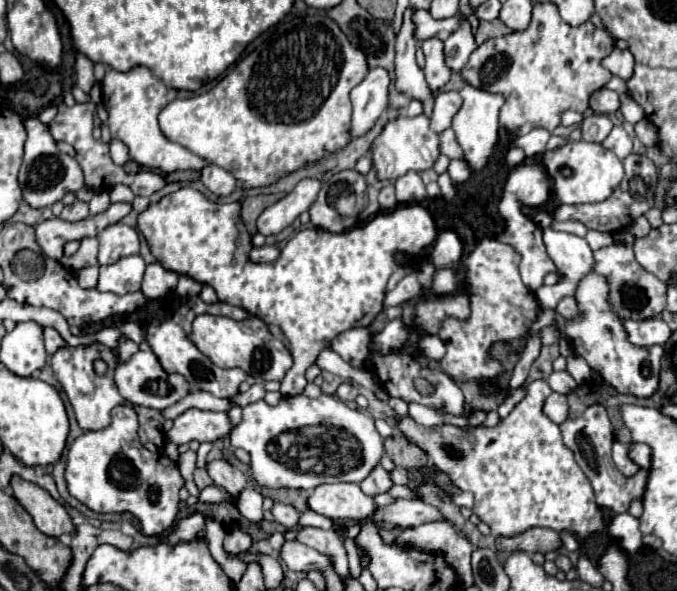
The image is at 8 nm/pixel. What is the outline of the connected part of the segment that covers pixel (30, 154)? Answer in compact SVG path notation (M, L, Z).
M25 118L25 130L27 130L27 142L25 142L25 156L19 170L19 186L23 190L23 200L31 208L47 208L59 202L67 192L81 190L83 184L83 172L75 158L63 154L57 148L57 142L49 134L49 128L39 118Z

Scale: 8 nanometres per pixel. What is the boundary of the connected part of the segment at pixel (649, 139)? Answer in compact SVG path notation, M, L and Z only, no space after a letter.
M643 118L641 122L637 122L635 124L635 134L637 134L637 138L645 144L645 146L649 146L649 144L657 144L657 130L655 130L655 126L647 120L647 118Z

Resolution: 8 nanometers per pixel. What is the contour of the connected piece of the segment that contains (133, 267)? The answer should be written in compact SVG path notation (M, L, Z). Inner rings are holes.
M137 254L121 258L115 264L101 266L97 290L99 292L115 292L115 294L137 292L141 288L145 268L147 268L147 264Z

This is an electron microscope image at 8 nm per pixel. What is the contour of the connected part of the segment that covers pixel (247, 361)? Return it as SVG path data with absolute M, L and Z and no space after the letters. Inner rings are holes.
M201 314L193 322L191 340L195 346L217 366L221 368L243 368L247 374L253 374L253 378L261 380L283 380L285 372L291 368L293 358L291 352L285 348L285 344L275 338L267 324L261 318L247 318L247 320L231 320L225 316L211 316Z

